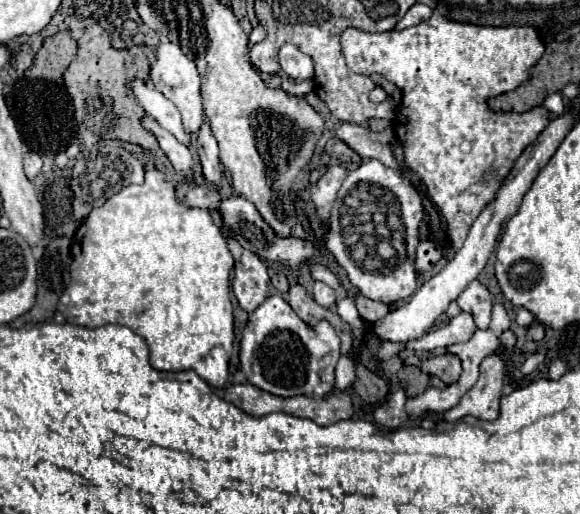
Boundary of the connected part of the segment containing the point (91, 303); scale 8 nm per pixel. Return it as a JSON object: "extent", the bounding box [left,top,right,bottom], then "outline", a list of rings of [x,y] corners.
{"extent":[58,169,234,387],"outline":[[[146,169],[146,177],[142,185],[126,185],[122,187],[116,195],[106,199],[102,207],[96,207],[90,211],[90,215],[80,223],[74,239],[72,239],[72,265],[70,265],[70,283],[64,289],[58,311],[64,313],[66,321],[72,325],[82,325],[82,327],[100,327],[108,323],[124,325],[132,329],[136,335],[140,335],[148,347],[150,347],[150,365],[158,371],[186,371],[192,369],[196,371],[204,381],[208,381],[212,387],[224,387],[228,381],[228,359],[232,353],[232,343],[234,343],[234,321],[232,321],[232,301],[230,301],[230,269],[234,267],[234,259],[228,251],[226,239],[220,231],[220,227],[214,223],[210,213],[206,209],[194,209],[186,207],[182,201],[176,197],[176,187],[174,183],[162,173],[160,169]]]}

